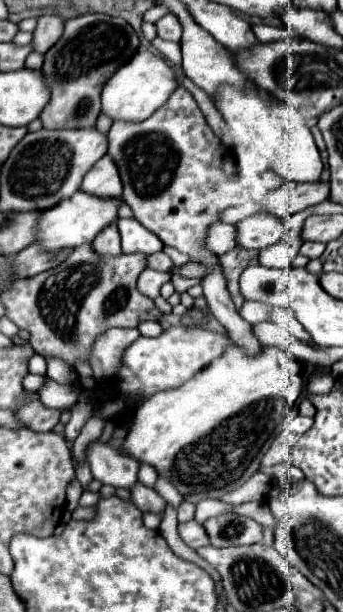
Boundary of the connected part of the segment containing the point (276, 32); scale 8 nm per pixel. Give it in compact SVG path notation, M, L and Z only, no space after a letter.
M254 25L252 27L254 35L258 37L260 43L270 43L270 41L278 41L278 39L292 39L294 33L286 27L274 27L274 25Z

